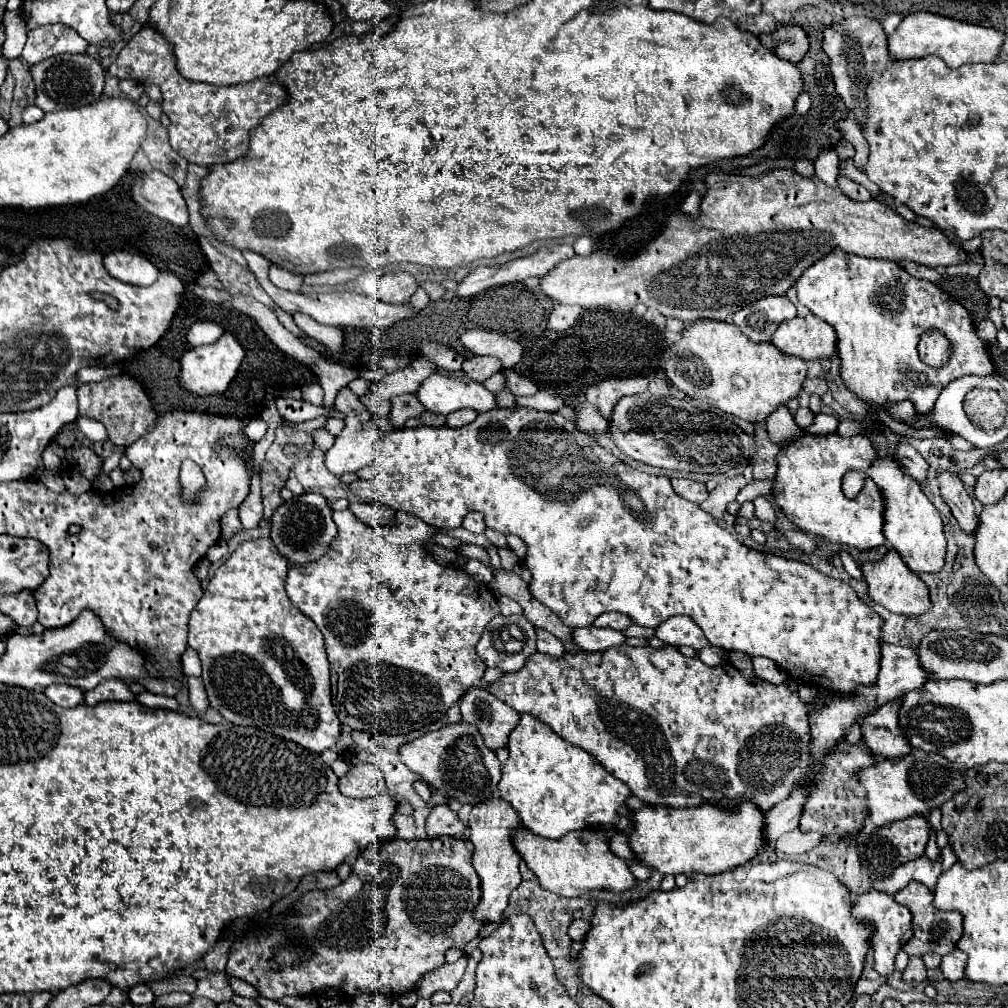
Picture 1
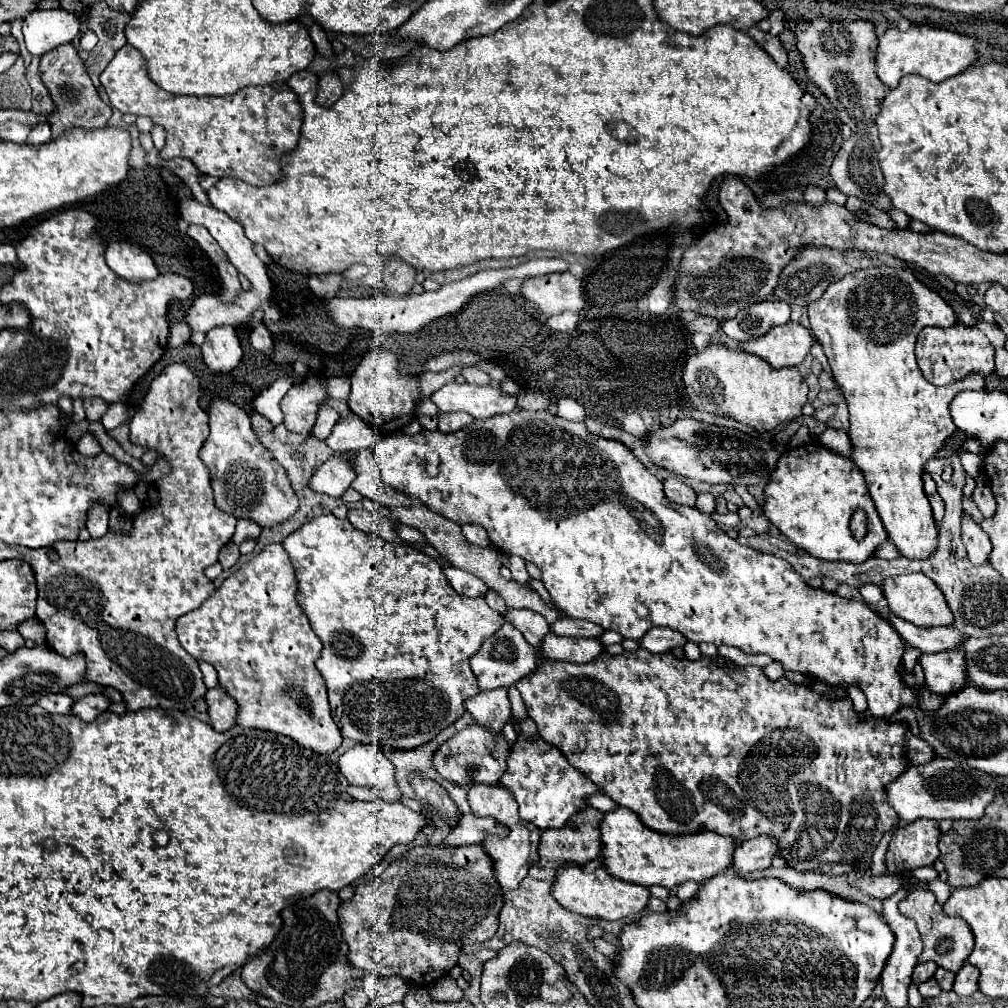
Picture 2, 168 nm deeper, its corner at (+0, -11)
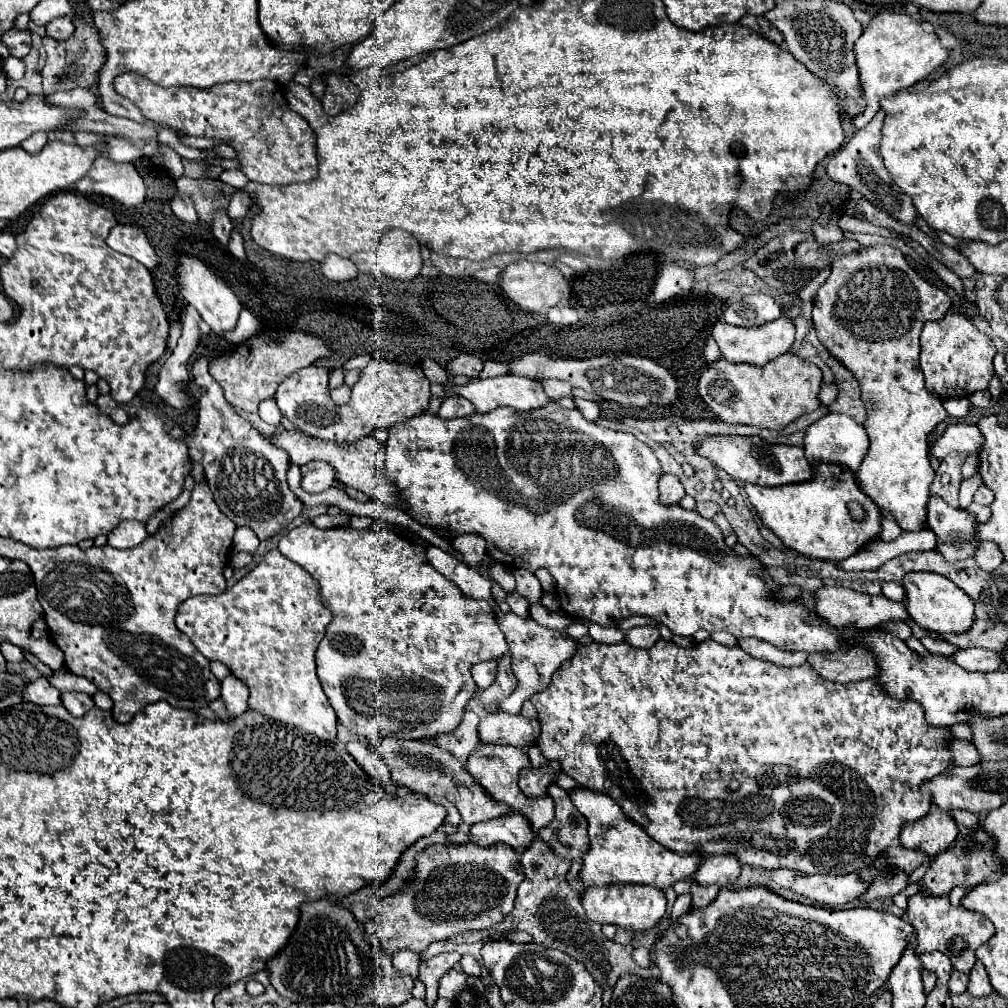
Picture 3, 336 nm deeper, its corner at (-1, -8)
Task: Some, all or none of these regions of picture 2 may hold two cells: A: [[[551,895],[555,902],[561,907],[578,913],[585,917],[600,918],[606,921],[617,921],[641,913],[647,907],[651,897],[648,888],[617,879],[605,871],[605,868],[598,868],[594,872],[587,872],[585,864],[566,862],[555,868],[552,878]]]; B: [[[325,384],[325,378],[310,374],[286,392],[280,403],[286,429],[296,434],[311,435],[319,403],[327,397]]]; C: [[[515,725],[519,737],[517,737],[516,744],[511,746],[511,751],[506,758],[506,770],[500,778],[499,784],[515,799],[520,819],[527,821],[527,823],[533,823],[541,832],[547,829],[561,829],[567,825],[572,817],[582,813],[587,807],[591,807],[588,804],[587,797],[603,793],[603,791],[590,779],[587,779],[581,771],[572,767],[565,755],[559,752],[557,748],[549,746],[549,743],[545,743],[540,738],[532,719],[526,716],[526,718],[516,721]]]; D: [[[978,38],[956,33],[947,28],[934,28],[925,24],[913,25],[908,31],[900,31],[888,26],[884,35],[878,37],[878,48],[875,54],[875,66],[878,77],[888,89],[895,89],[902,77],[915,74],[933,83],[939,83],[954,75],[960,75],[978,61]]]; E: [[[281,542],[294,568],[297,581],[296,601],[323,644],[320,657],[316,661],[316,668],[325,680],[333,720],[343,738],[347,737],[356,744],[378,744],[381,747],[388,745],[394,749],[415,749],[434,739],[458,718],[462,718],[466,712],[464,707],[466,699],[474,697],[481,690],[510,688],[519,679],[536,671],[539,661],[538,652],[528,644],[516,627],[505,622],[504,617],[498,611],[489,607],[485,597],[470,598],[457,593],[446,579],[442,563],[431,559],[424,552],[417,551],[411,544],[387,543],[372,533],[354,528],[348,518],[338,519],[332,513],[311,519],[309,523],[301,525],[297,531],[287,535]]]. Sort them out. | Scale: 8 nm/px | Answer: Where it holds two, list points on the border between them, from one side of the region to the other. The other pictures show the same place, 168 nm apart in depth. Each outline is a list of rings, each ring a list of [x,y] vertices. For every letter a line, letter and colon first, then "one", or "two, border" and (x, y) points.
A: one
B: one
C: one
D: one
E: two, border (505, 624), (502, 624), (487, 637), (469, 659), (470, 670), (481, 689)

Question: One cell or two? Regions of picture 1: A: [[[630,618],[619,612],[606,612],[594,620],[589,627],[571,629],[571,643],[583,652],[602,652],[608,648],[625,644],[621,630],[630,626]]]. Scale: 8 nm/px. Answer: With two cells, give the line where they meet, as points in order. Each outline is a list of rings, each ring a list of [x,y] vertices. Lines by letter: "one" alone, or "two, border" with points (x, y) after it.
A: two, border (592, 625), (612, 627), (620, 630)

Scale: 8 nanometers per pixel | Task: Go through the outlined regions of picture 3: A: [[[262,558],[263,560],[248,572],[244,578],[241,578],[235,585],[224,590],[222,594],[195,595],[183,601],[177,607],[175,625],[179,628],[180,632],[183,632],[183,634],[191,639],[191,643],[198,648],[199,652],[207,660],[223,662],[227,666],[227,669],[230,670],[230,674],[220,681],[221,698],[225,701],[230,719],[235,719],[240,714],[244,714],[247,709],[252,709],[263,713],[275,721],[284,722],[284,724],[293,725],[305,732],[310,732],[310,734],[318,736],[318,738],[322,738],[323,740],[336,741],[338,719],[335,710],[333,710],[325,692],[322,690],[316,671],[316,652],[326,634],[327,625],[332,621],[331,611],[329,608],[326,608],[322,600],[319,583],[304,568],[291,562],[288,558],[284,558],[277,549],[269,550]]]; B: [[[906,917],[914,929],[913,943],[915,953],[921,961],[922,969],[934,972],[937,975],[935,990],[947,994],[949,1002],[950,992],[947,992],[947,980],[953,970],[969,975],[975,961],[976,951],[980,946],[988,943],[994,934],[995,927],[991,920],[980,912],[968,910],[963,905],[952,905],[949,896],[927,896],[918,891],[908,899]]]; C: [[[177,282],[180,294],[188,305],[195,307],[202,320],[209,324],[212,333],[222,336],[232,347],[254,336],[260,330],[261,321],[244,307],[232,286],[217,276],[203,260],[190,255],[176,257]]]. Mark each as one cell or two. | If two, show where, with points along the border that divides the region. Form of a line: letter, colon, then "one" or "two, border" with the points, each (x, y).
A: two, border (230, 673), (248, 687), (247, 704), (249, 708)
B: two, border (918, 955), (935, 950), (941, 951), (950, 960), (954, 969)
C: two, border (244, 307), (238, 314), (235, 327), (221, 335)

